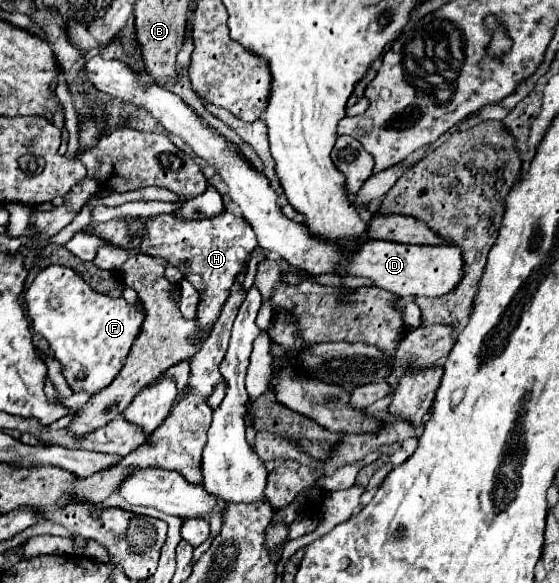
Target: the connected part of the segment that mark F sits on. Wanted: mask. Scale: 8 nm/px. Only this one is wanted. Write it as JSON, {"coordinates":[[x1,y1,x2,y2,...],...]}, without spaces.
{"coordinates":[[63,265,45,267,33,279,23,299,33,329,49,341,53,355,63,365,63,375,75,393,87,391,95,395,115,379,145,319,143,307,133,307,123,297,113,299,93,291,81,275]]}

